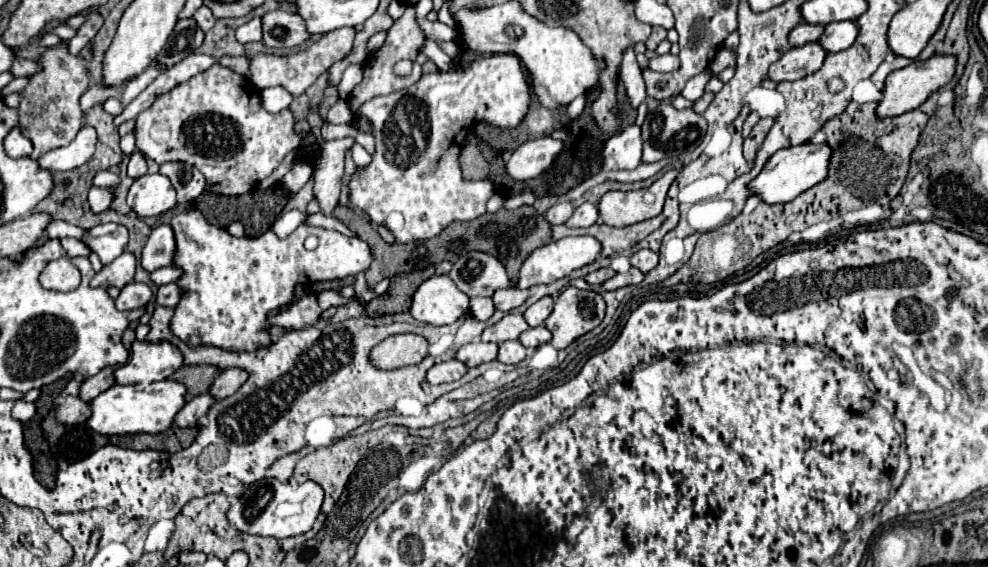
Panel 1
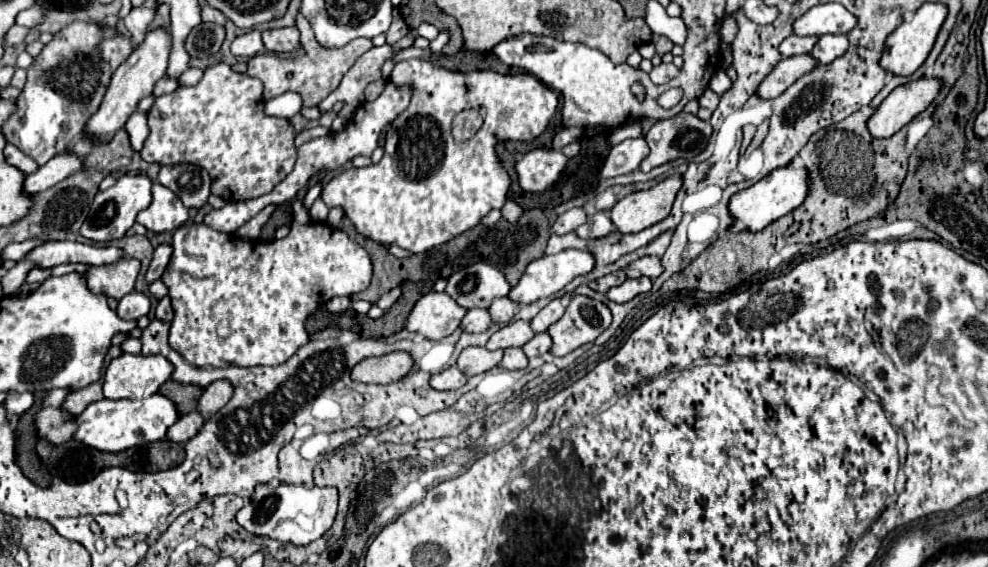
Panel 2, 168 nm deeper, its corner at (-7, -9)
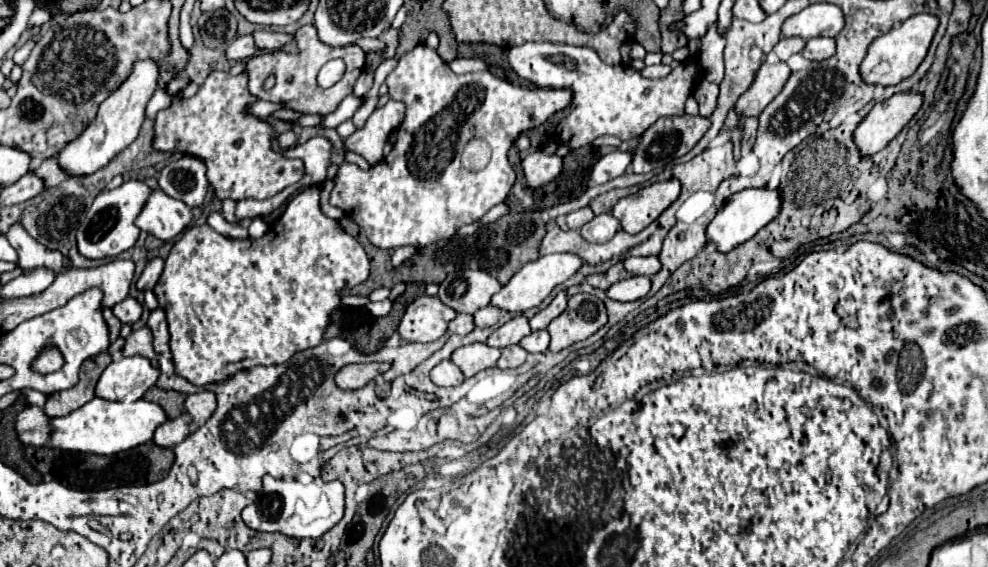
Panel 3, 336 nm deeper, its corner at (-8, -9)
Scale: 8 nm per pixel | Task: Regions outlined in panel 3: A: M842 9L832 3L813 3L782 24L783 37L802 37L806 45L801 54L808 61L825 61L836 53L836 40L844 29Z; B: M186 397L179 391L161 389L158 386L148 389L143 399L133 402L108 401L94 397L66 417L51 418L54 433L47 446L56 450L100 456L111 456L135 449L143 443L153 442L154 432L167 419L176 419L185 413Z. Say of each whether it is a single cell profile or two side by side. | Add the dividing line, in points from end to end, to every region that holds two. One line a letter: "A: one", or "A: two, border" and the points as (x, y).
A: two, border (834, 38), (820, 35), (806, 40)
B: two, border (143, 399), (145, 398), (158, 404), (168, 418)

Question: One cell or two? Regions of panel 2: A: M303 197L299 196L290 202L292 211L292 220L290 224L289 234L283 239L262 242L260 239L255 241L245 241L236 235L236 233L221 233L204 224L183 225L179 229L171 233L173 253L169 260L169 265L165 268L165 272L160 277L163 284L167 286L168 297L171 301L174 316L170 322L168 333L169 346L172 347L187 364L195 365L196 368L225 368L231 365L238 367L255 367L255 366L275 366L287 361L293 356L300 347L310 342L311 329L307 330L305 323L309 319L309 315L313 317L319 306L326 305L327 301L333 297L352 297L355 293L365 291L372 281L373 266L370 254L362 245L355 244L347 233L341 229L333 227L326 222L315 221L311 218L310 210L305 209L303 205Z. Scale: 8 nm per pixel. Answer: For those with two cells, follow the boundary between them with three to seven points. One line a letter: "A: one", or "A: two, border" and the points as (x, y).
A: one

